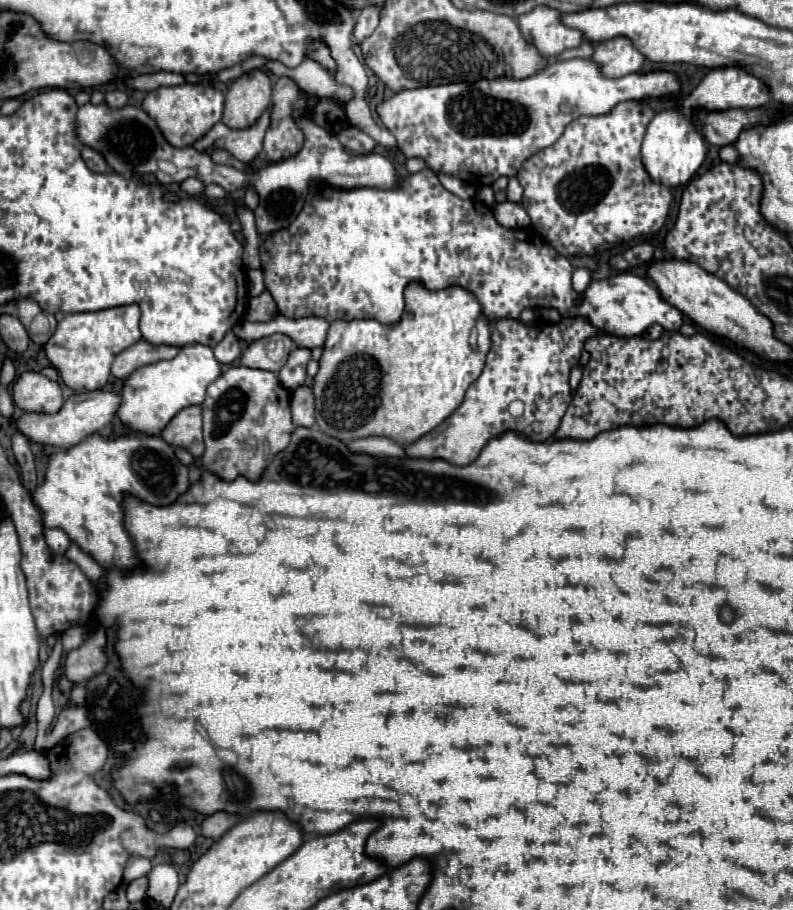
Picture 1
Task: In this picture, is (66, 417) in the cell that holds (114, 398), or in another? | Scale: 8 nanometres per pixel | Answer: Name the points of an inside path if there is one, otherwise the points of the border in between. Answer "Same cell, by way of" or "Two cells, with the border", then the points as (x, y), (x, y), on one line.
Same cell, by way of (84, 423)

